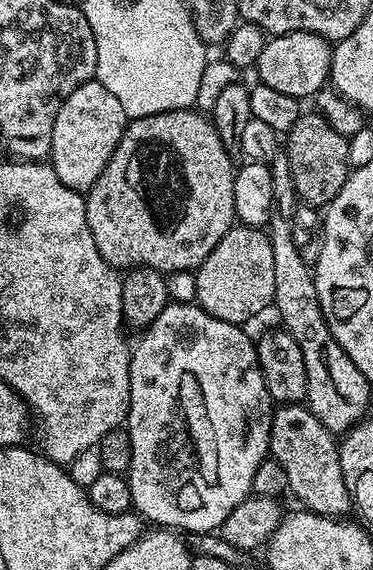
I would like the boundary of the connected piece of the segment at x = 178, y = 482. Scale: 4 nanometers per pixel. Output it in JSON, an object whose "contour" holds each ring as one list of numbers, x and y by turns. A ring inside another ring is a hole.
{"contour":[[171,302,153,320,153,324,142,331,139,343,134,343,131,350,131,367,129,368,129,408,127,409,127,421,125,427,132,444,132,460,126,480,131,485,131,505,144,519,147,518,159,528,174,528,176,531,184,532,188,535,206,534,215,532,222,527,223,522,252,493,251,485,253,476,257,476,257,468,268,457,271,449,271,415,273,413,273,403,263,370,259,367,259,357,255,351,253,338,245,332,242,325,226,323,225,320,215,319,209,315,198,304,188,304,186,302]]}

